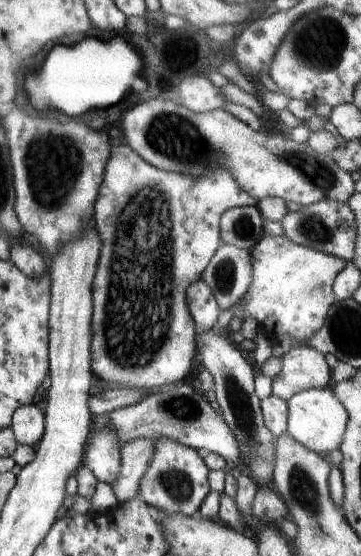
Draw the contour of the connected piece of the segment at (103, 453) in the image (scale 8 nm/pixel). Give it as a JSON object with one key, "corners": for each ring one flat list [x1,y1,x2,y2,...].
{"corners":[[96,430,87,444,83,464,92,471,98,482,113,485,121,469,120,449,113,431]]}

